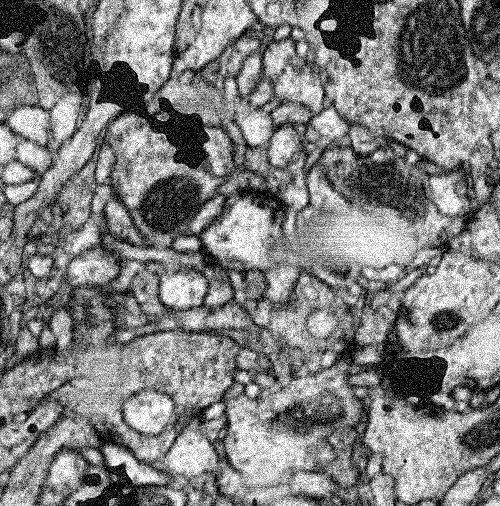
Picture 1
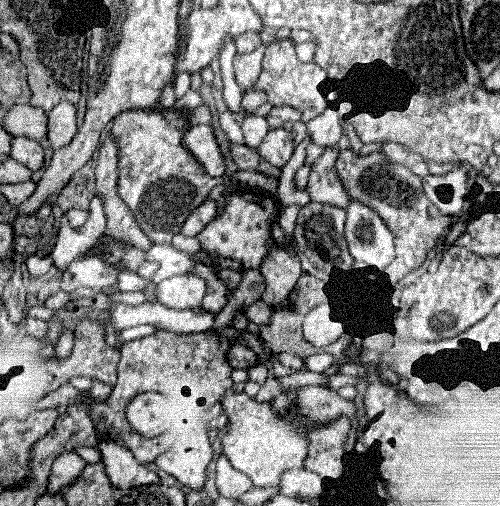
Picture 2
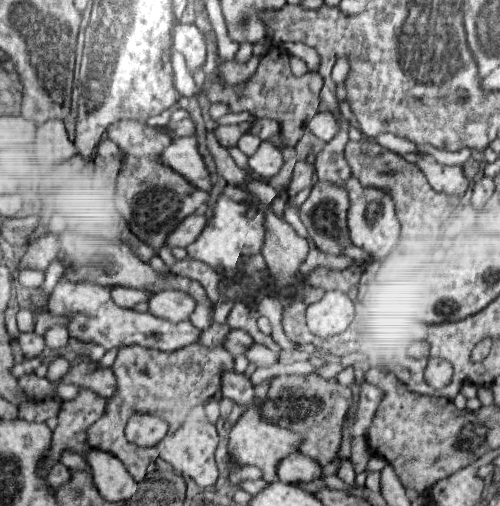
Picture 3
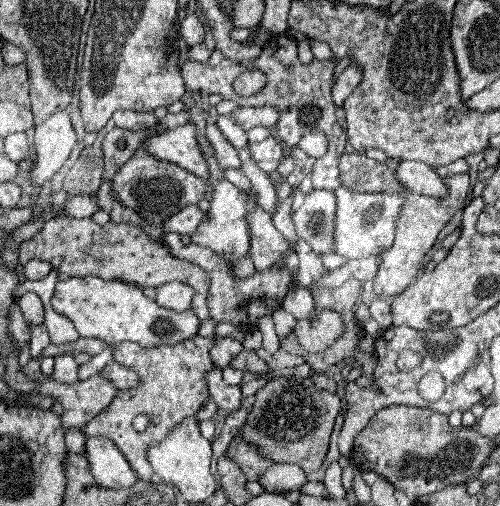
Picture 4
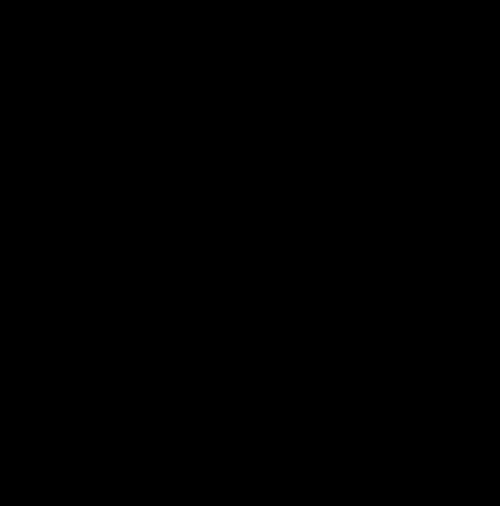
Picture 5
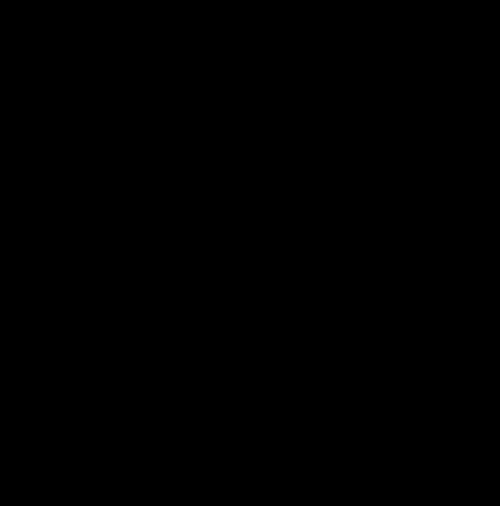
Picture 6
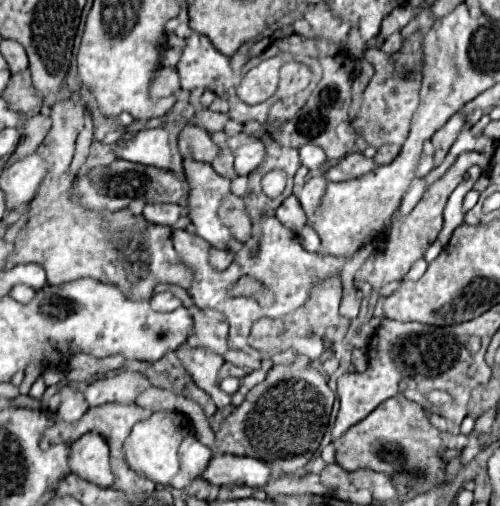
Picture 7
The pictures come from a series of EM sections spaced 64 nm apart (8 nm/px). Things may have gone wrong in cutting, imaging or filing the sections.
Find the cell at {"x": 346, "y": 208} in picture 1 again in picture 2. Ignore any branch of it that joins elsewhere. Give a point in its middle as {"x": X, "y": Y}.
{"x": 325, "y": 187}

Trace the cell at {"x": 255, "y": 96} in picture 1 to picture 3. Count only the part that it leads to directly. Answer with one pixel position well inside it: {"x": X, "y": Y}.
{"x": 232, "y": 119}

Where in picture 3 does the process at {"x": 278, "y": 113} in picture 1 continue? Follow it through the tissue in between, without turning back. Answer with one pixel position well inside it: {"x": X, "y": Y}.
{"x": 264, "y": 128}

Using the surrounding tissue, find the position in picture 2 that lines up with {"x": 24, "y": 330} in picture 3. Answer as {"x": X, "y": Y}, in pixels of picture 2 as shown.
{"x": 30, "y": 318}

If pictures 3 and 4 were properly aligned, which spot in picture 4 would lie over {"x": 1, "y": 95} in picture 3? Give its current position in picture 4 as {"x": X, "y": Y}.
{"x": 7, "y": 83}

